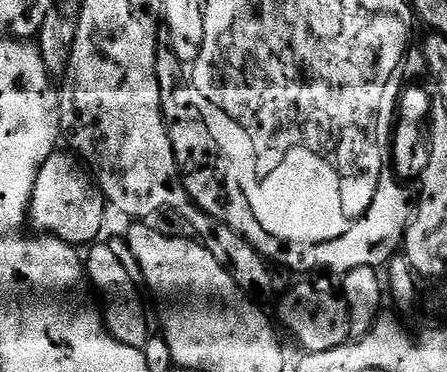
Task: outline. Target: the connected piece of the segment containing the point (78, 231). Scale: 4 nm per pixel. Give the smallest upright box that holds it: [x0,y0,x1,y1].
[29,149,109,244]

